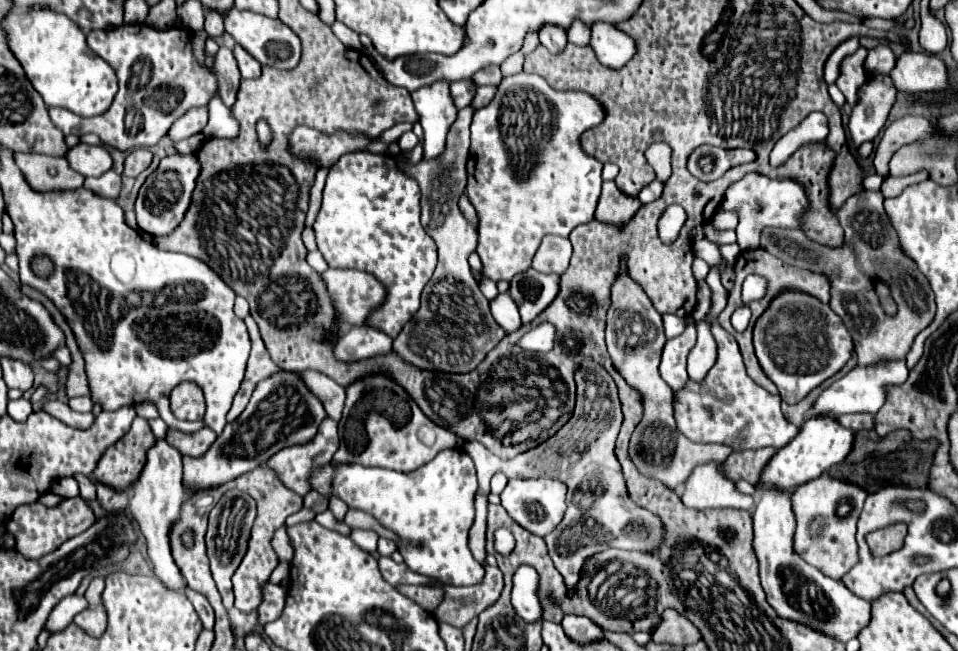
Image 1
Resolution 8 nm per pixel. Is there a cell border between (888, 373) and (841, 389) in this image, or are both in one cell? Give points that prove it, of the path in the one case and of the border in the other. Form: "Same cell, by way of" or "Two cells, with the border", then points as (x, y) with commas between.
Same cell, by way of (864, 385)

